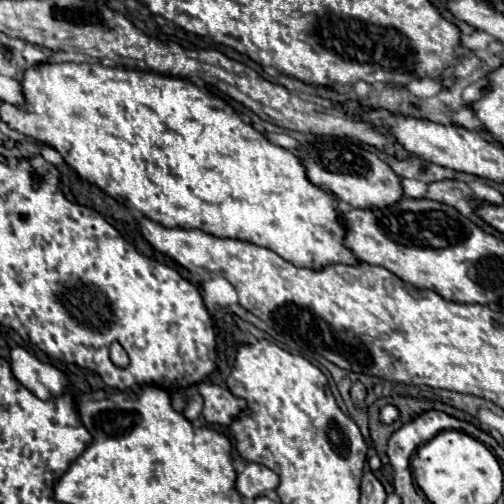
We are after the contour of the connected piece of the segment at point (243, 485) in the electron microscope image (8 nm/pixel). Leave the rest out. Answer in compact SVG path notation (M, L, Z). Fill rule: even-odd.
M248 464L246 470L242 474L238 474L238 478L236 478L236 490L248 500L274 492L278 488L278 484L280 484L278 474L262 464Z

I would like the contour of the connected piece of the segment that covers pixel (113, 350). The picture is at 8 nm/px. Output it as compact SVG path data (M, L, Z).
M114 342L114 344L110 346L110 360L112 360L118 368L126 368L126 366L128 366L128 354L126 354L126 350L124 350L118 342Z

